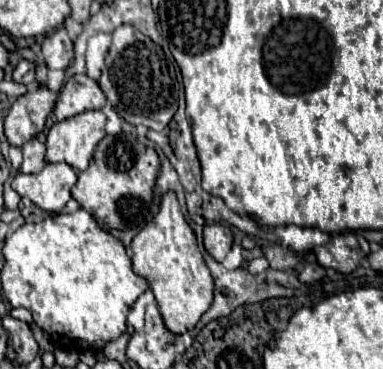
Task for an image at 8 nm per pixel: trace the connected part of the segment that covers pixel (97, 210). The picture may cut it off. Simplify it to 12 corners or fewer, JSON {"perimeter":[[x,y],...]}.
{"perimeter":[[106,135],[72,197],[110,229],[140,227],[160,157]]}

